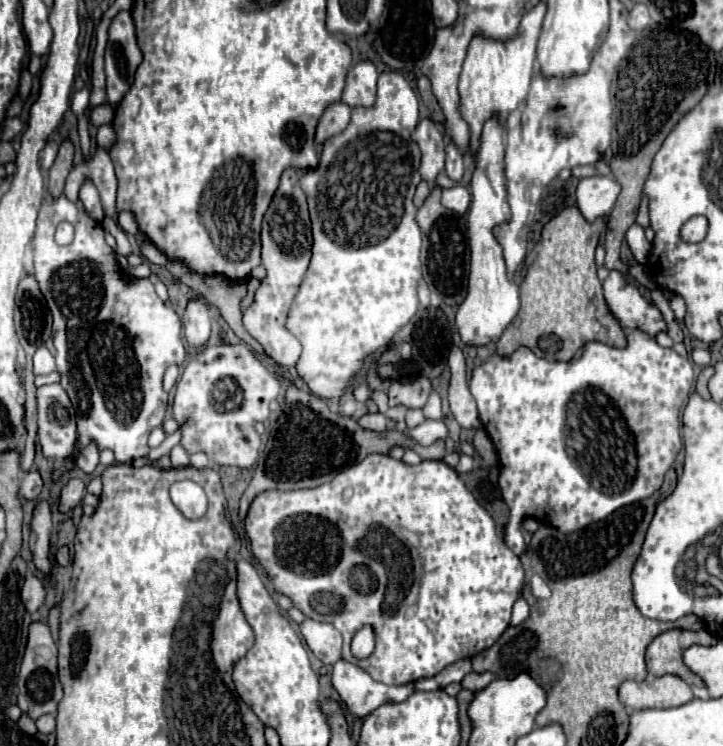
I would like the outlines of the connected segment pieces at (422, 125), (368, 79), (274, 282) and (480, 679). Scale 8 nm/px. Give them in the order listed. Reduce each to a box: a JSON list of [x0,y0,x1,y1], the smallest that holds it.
[[413,120,445,184],[341,62,377,106],[243,168,311,368],[463,672,495,692]]

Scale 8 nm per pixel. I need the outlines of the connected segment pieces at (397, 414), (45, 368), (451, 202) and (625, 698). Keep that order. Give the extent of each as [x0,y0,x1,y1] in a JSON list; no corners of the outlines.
[[387,406,407,432],[33,346,55,374],[441,186,471,214],[619,676,693,710]]

